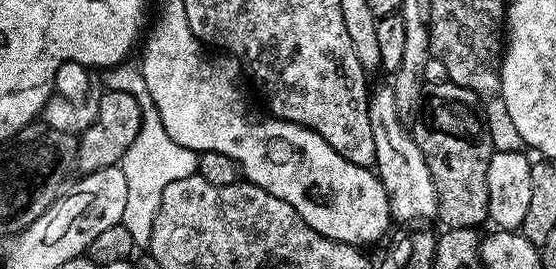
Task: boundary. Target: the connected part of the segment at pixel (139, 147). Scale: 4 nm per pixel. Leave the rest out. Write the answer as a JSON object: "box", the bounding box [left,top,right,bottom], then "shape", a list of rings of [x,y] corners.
{"box":[104,63,198,249],"shape":[[[122,63],[117,67],[108,68],[104,75],[106,75],[104,86],[108,90],[129,93],[142,109],[141,129],[138,130],[137,137],[126,151],[119,166],[125,173],[126,179],[126,203],[125,212],[122,213],[122,223],[132,234],[136,248],[145,249],[151,244],[153,221],[156,219],[157,209],[160,208],[161,195],[166,185],[198,172],[198,152],[185,149],[169,137],[157,107],[153,104],[152,95],[147,90],[140,68]]]}

